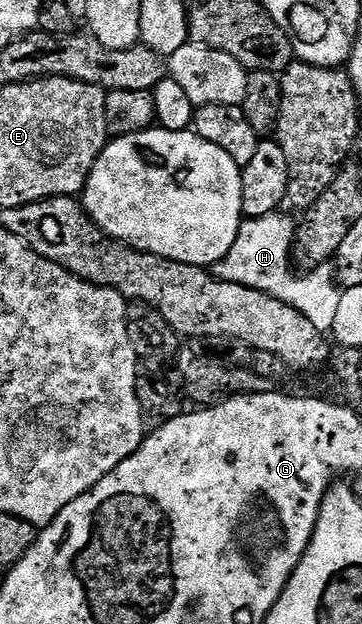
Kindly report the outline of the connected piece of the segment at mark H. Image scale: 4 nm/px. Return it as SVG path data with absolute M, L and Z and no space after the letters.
M278 211L266 217L242 220L237 241L231 247L229 254L212 266L211 272L220 281L239 283L243 287L258 289L289 304L307 318L314 330L332 330L342 295L342 290L335 280L334 266L328 263L304 275L295 272L291 264L295 222L293 223L291 218L284 217L283 214L284 212Z

